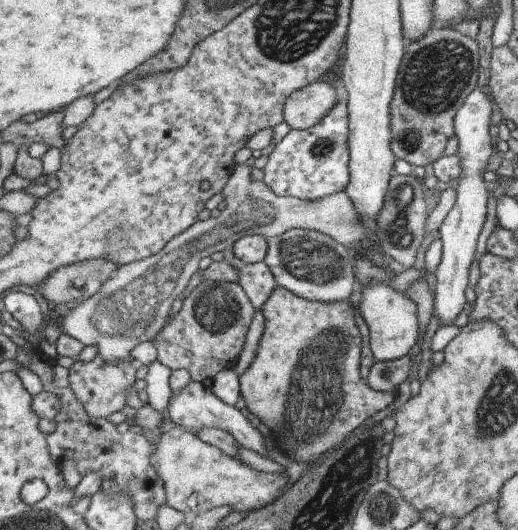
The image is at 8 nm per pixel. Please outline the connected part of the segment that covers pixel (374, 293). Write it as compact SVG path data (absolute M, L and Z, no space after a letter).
M356 257L355 260L356 279L359 280L361 284L369 284L369 286L361 290L363 296L361 296L359 308L361 306L363 318L365 319L365 322L369 328L370 348L375 360L392 361L401 358L402 356L409 355L412 351L412 348L416 344L419 330L419 319L417 316L416 304L405 293L396 292L387 286L387 283L391 281L395 276L394 273L389 273L388 271L382 271L381 269L378 269L371 261L365 259L357 259Z

